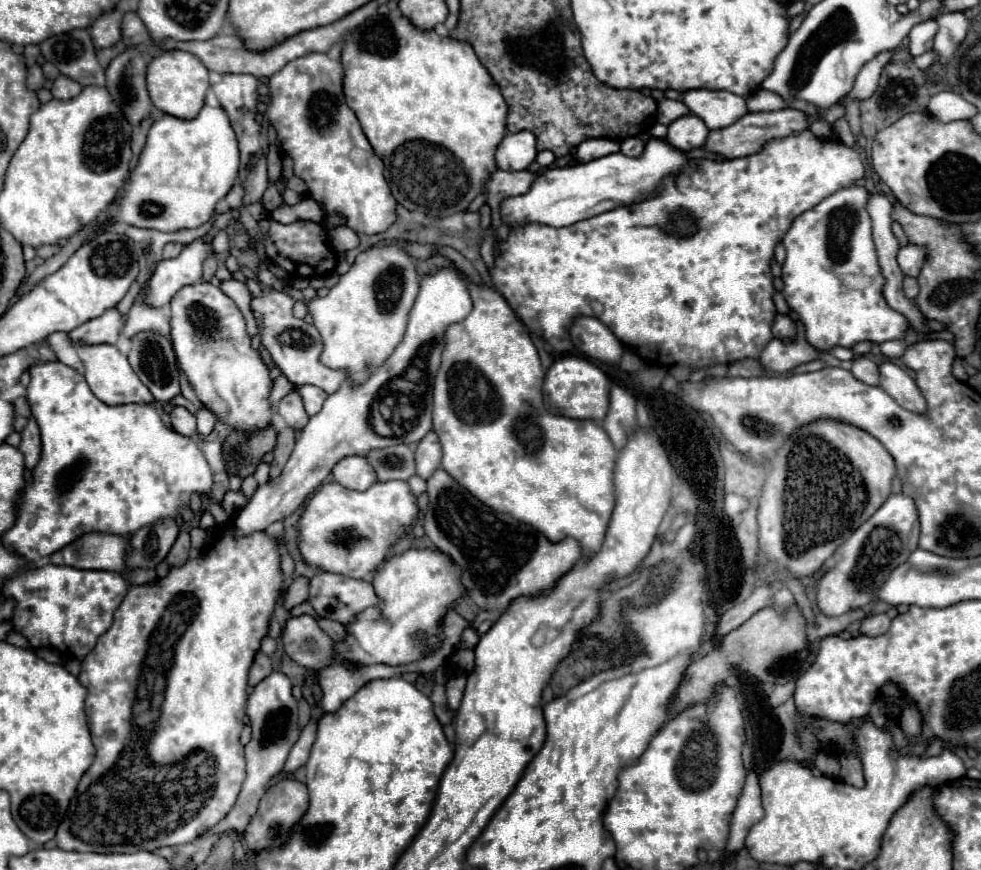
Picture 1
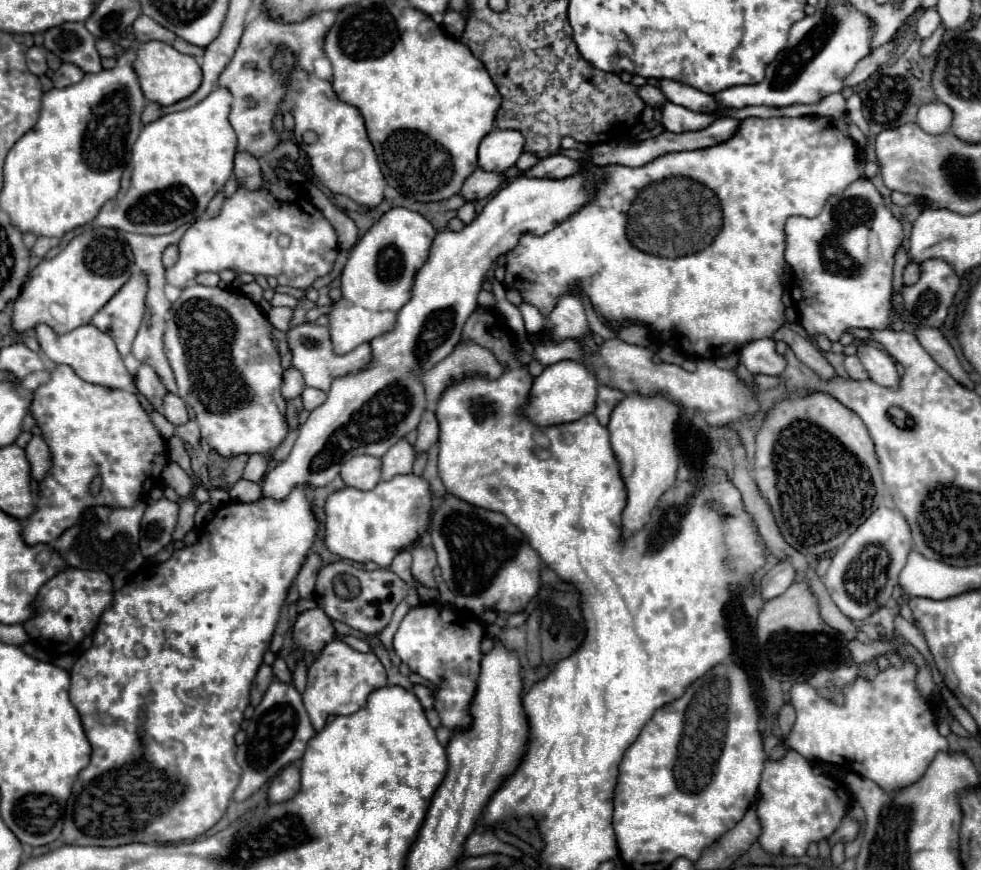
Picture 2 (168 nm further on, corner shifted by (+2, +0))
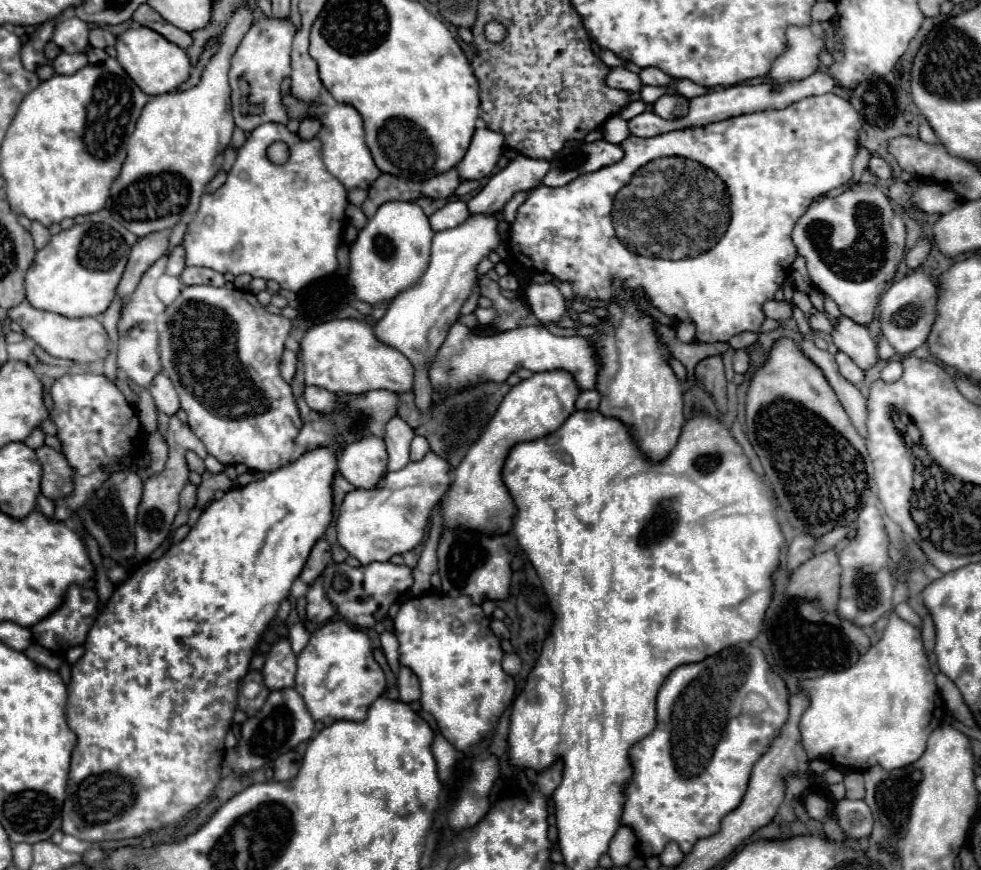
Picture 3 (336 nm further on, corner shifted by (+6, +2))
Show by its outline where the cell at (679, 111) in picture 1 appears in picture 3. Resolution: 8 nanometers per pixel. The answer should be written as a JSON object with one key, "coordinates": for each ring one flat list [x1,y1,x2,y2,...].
{"coordinates":[[615,68,609,76,607,76,607,84,611,88,617,88,617,90,625,90,625,92,639,92,641,90,641,78,627,70,627,68]]}

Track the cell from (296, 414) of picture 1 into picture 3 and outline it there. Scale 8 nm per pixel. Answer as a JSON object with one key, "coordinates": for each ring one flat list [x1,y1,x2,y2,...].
{"coordinates":[[285,350,283,352,283,358,281,358,281,376,283,376,285,382,291,382,293,380,295,368,297,368,297,356,295,356,295,352]]}

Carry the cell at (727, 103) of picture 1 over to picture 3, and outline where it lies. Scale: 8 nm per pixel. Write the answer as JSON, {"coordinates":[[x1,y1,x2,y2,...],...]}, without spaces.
{"coordinates":[[643,68,639,76,641,76,641,82,647,86,669,86,673,82,673,78,669,78,659,68]]}

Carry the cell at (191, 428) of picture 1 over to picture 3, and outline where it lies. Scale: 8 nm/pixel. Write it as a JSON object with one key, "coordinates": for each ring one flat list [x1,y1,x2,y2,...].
{"coordinates":[[157,374,151,388,149,388,153,400,155,400,155,406,157,410,165,412,167,416,173,416,177,414,179,410,179,396,173,388,173,382,165,376,165,374]]}

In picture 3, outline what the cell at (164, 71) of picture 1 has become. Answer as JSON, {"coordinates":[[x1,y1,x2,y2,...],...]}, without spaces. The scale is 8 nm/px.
{"coordinates":[[129,28,117,38,117,60,129,72,131,80,149,96,159,96,165,92,173,92,177,86,187,82,191,74,191,62,185,50,181,50,177,44,171,44,157,32,149,28]]}

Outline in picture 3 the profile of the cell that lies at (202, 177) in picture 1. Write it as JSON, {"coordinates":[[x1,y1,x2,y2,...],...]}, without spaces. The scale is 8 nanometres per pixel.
{"coordinates":[[243,4,227,22,223,44,207,64,201,82,185,92,169,92,149,100,137,120,137,128,127,142,127,158,119,178,111,186,107,210,111,216,143,238,153,232,173,228,185,212,197,212,203,188,215,178,223,164,223,152,235,130,229,100,229,62,253,24,253,8]]}

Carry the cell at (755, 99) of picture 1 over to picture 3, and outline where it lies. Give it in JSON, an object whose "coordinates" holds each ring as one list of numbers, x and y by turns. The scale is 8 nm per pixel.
{"coordinates":[[661,96,653,104,653,108,655,108,655,114,665,120,675,120,675,118,681,118,689,112,685,96]]}

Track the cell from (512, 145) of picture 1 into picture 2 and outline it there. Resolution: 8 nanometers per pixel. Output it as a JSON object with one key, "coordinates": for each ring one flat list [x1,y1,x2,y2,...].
{"coordinates":[[491,130,479,144,479,168,487,172,505,172,515,166,517,158,523,152,525,138,517,130]]}

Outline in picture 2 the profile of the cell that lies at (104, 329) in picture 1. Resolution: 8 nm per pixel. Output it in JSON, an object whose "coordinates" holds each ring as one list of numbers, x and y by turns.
{"coordinates":[[131,274,129,282,105,304,91,320,99,330,111,332,119,354,125,358,131,352,133,338,139,330,145,312,145,274]]}

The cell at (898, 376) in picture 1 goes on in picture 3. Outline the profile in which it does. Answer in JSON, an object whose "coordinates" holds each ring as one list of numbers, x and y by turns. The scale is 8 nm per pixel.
{"coordinates":[[841,318,835,322,835,332,833,332,833,342,835,346,845,352,861,370,869,370,877,366,879,354,877,354,877,344,867,332,867,328,859,326,857,322,849,318]]}

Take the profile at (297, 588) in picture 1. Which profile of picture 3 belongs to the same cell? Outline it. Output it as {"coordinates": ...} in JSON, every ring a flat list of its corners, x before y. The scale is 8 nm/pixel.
{"coordinates":[[321,538,321,540,317,540,317,544,313,546,313,550,311,550,311,554,309,554,309,560,307,560,307,564,305,564,305,568,303,568,303,572,301,572,299,578,301,578,307,586,311,586,311,584,321,576,323,568,325,568,329,562,331,562,331,546]]}

